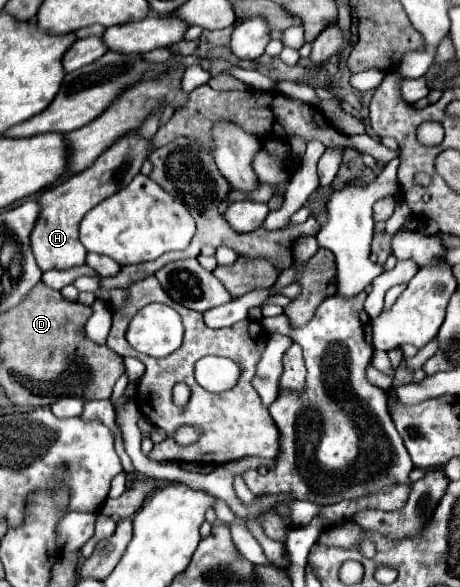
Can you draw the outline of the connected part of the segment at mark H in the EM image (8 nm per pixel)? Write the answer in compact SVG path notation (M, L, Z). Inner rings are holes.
M135 133L121 137L113 147L109 147L89 169L75 173L65 179L65 183L57 183L49 187L37 201L41 203L41 215L31 233L31 249L37 259L41 271L49 269L67 269L85 263L85 247L79 241L79 223L93 205L101 203L109 195L127 187L133 177L139 173L143 161L149 157L151 141L139 139Z

